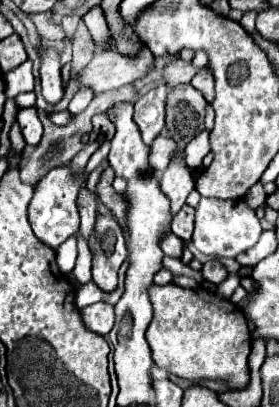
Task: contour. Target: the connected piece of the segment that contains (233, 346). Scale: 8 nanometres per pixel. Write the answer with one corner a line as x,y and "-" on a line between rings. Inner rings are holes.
174,282
166,286
152,284
148,292
154,318
146,330
146,340
152,348
156,366
192,382
224,380
234,390
248,386
248,356
252,338
246,316
236,304
216,296
206,288
186,290

